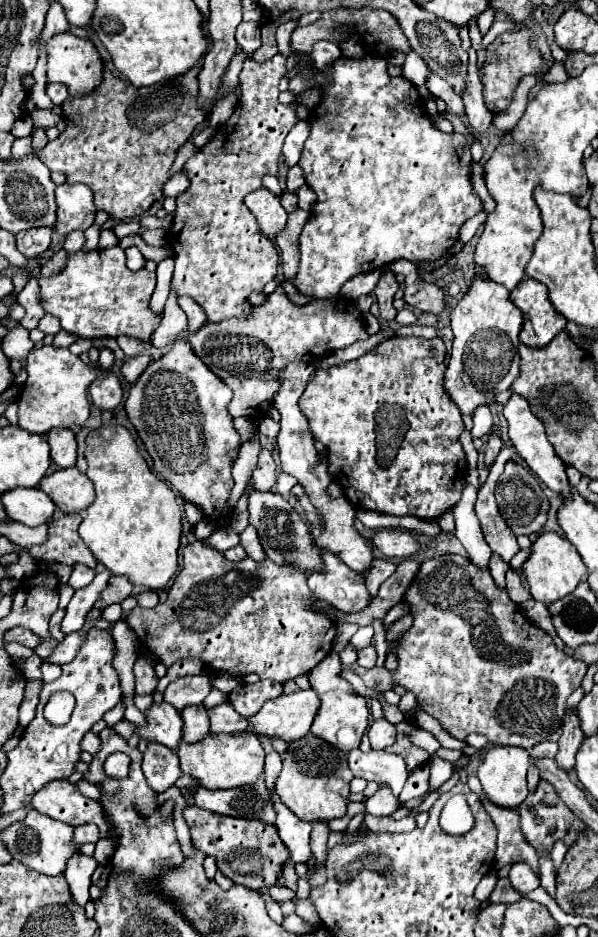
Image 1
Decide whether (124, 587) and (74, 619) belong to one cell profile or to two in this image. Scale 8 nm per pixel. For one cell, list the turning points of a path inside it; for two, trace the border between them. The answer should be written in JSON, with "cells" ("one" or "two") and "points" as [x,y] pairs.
{"cells":"two","points":[[93,608],[100,593],[108,586],[111,575]]}

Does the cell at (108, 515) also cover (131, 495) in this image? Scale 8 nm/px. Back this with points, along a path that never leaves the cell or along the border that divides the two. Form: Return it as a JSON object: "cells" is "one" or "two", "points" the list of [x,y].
{"cells":"one","points":[[106,511]]}

